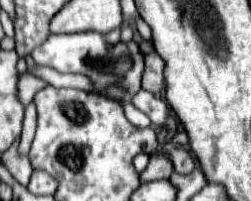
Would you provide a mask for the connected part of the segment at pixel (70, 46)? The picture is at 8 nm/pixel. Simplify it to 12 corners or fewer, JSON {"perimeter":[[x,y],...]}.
{"perimeter":[[101,32],[49,34],[37,64],[85,74],[93,92],[141,90],[145,54]]}

